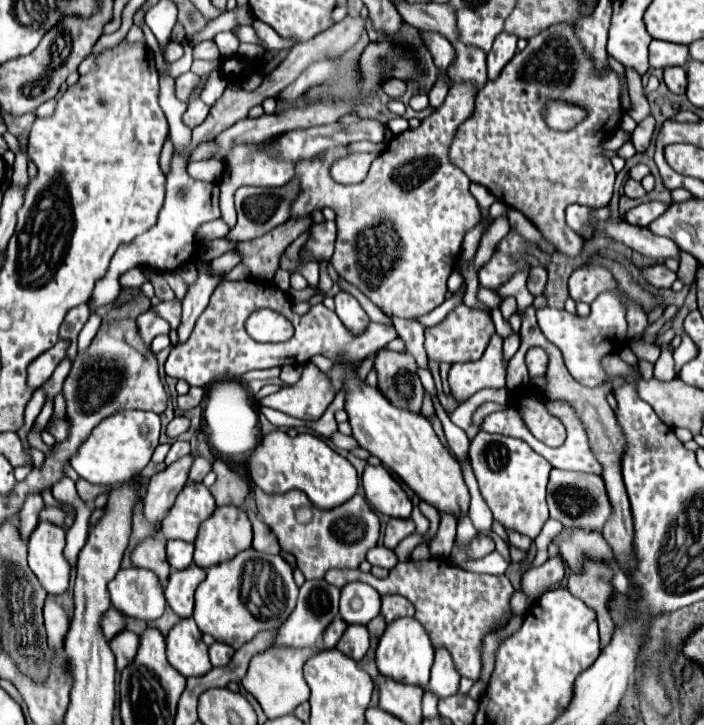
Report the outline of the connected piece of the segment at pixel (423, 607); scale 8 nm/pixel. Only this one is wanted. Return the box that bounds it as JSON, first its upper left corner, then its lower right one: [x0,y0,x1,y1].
[324,558,514,680]

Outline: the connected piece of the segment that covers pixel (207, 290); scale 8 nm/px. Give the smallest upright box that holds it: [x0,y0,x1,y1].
[176,274,220,344]

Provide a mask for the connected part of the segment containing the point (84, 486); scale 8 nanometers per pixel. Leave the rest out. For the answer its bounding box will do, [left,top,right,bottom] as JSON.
[76,480,108,504]

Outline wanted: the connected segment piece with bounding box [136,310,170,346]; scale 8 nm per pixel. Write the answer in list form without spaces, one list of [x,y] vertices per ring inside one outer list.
[[[148,310],[140,318],[136,318],[136,324],[138,324],[138,334],[146,346],[152,342],[152,338],[156,334],[168,334],[168,330],[170,330],[168,322],[162,320],[160,316],[156,316],[152,310]]]

